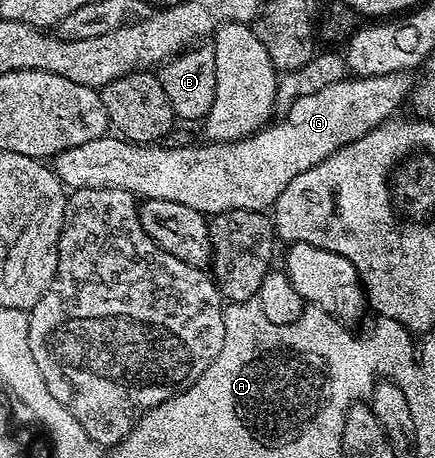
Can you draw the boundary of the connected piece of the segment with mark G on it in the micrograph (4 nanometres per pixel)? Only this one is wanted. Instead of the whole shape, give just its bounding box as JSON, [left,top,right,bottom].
[53,71,413,216]

